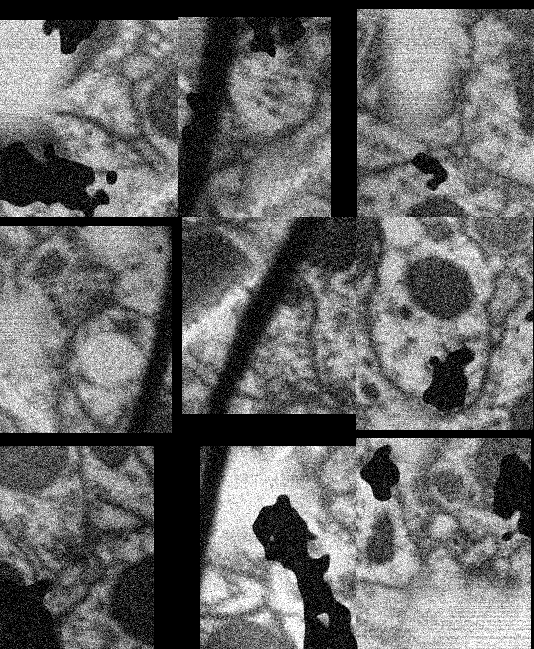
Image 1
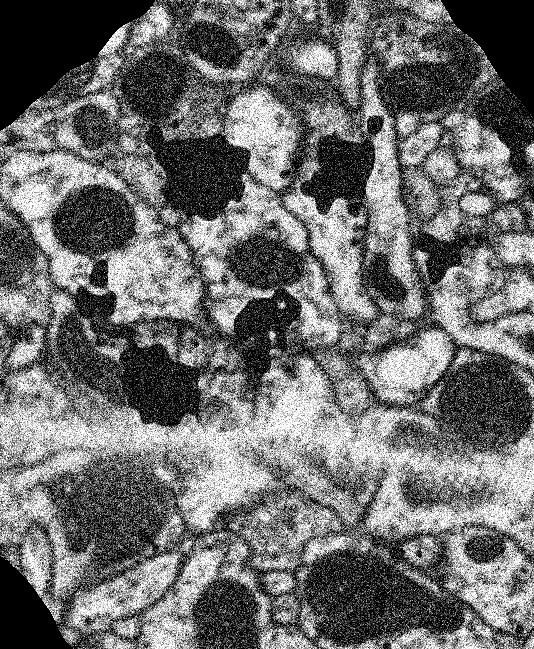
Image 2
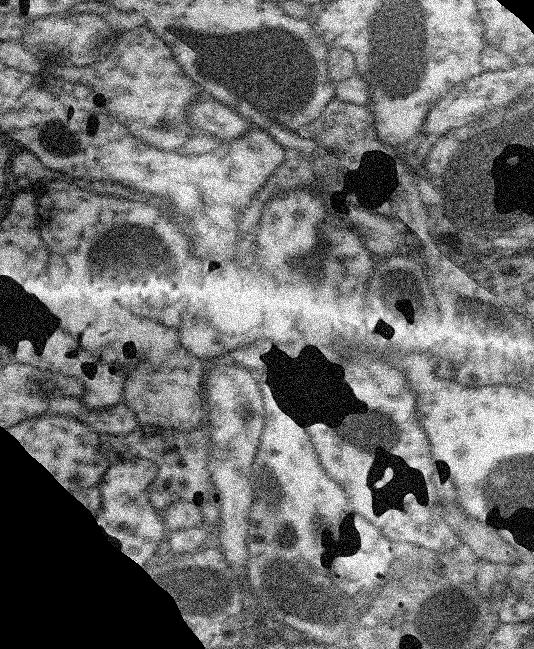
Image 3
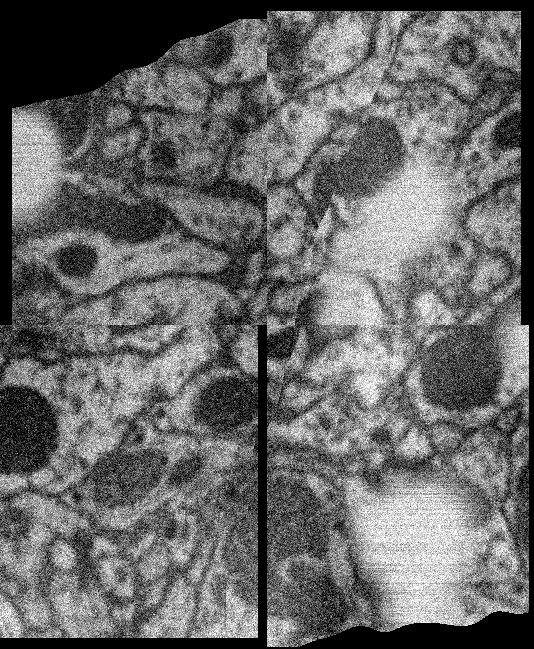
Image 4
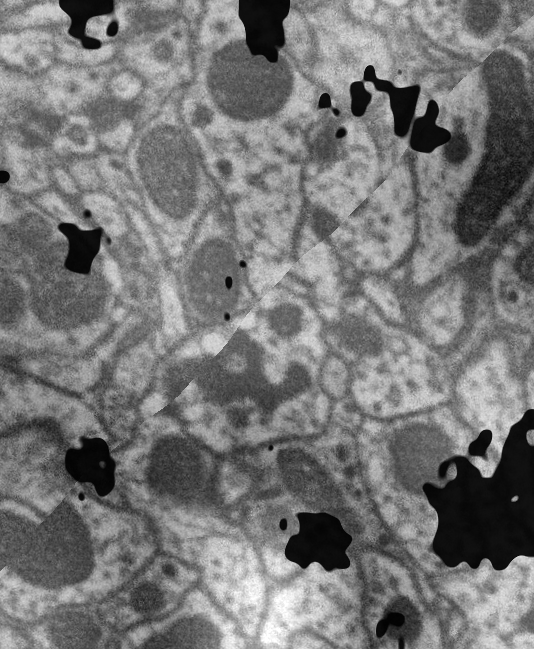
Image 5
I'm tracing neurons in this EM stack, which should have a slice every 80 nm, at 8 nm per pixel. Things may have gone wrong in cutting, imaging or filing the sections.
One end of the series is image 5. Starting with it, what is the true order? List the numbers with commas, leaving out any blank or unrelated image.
5, 4, 3, 2, 1

